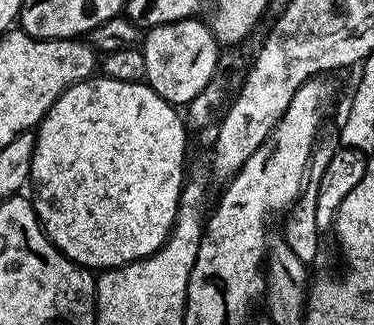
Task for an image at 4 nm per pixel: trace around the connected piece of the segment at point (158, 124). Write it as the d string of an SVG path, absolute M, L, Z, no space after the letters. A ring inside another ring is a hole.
M92 75L85 81L77 81L70 85L53 103L53 107L43 116L35 133L35 154L31 164L30 184L35 185L35 197L33 204L35 213L39 216L39 222L47 232L47 238L59 248L70 261L76 265L82 265L92 271L106 271L120 269L123 265L131 265L134 261L145 259L153 255L166 243L175 228L175 218L179 216L179 200L183 194L185 180L185 166L188 164L187 157L187 133L188 126L184 118L177 114L176 106L171 105L150 88L146 83L134 81L125 83L112 77Z

